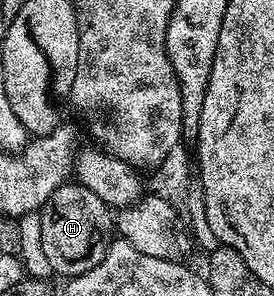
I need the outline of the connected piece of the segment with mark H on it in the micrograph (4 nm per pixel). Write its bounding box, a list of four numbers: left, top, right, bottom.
[39,180,114,279]

